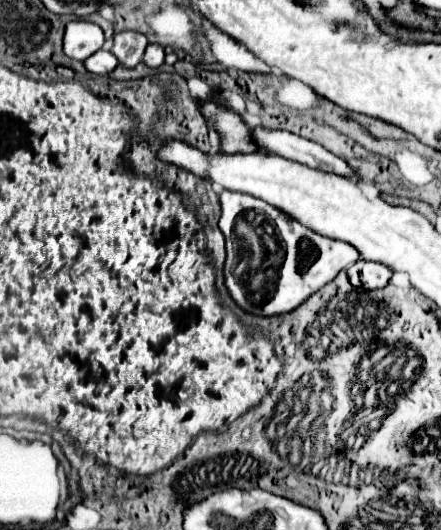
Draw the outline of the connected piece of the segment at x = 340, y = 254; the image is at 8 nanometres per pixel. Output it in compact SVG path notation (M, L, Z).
M223 192L219 200L221 200L221 210L223 210L219 228L225 234L225 248L227 248L227 258L225 258L225 268L223 268L225 286L229 290L229 296L235 300L235 304L249 314L265 316L265 318L289 314L295 308L299 308L317 290L327 286L341 270L349 268L351 264L359 260L359 252L351 244L323 238L307 230L295 218L269 206L263 200L257 200L253 196L239 194L239 192Z

